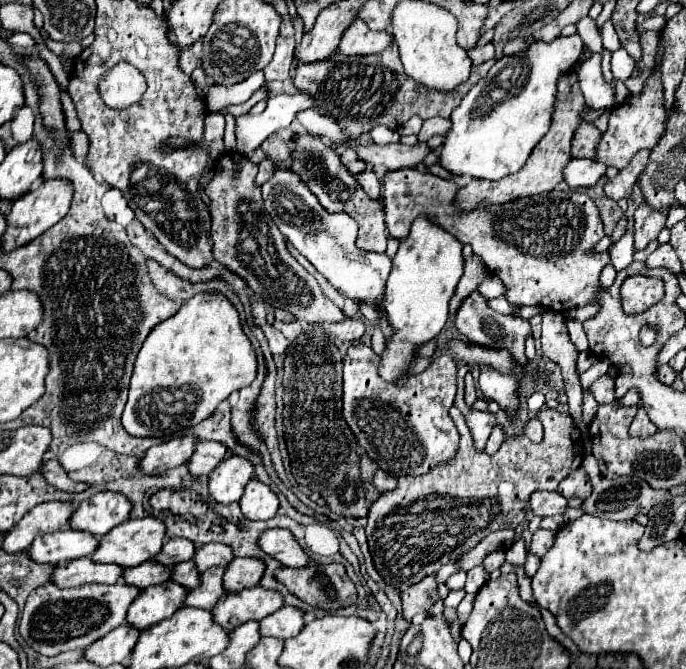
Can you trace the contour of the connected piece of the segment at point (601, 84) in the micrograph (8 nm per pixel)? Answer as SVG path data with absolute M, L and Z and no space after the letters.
M595 53L589 61L579 63L573 67L577 73L585 103L597 111L607 111L613 109L615 103L615 85L605 83L601 75L601 57Z

